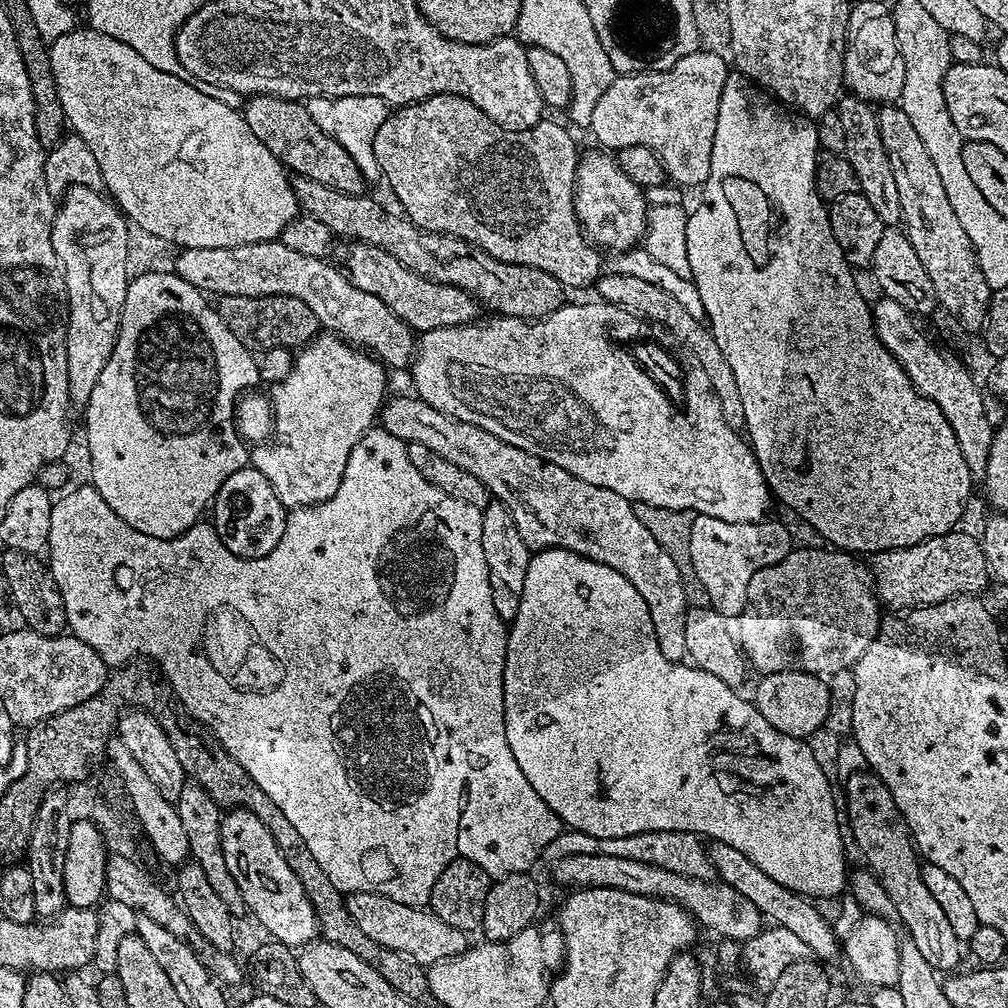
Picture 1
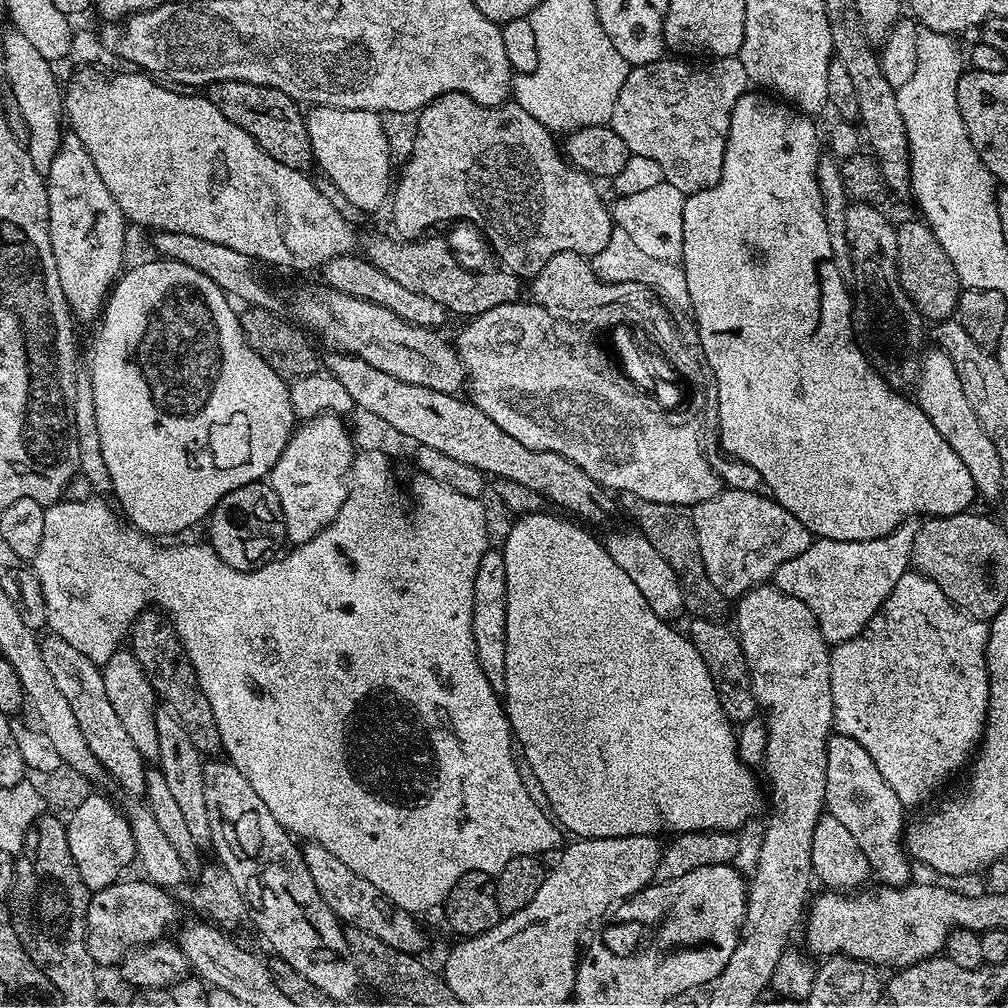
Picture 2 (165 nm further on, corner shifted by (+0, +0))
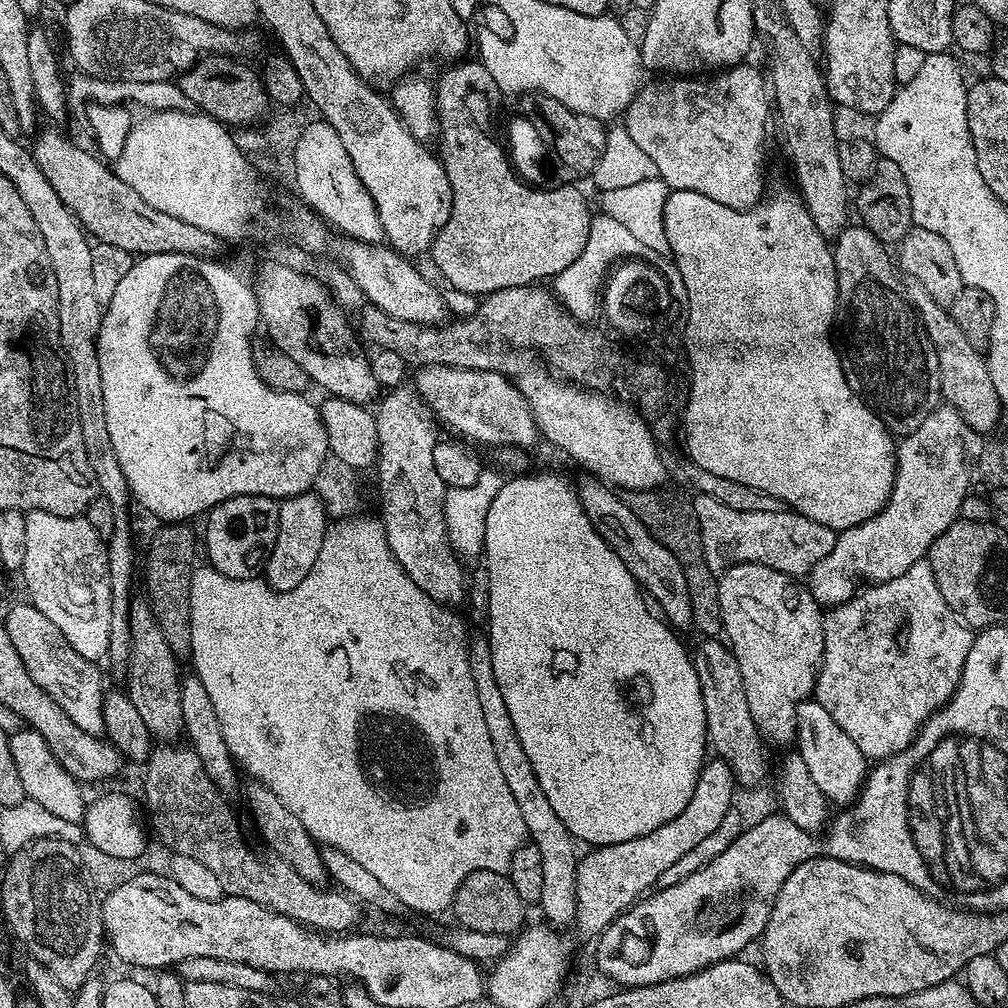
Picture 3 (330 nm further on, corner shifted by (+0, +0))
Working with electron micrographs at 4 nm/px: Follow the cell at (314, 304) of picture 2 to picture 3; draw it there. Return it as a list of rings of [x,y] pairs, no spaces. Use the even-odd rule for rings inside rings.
[[[429,364],[417,372],[420,373],[416,376],[414,387],[432,411],[433,417],[441,425],[449,424],[456,431],[453,433],[459,434],[465,441],[528,450],[538,440],[536,420],[530,406],[519,387],[513,381],[511,384],[503,371]]]

